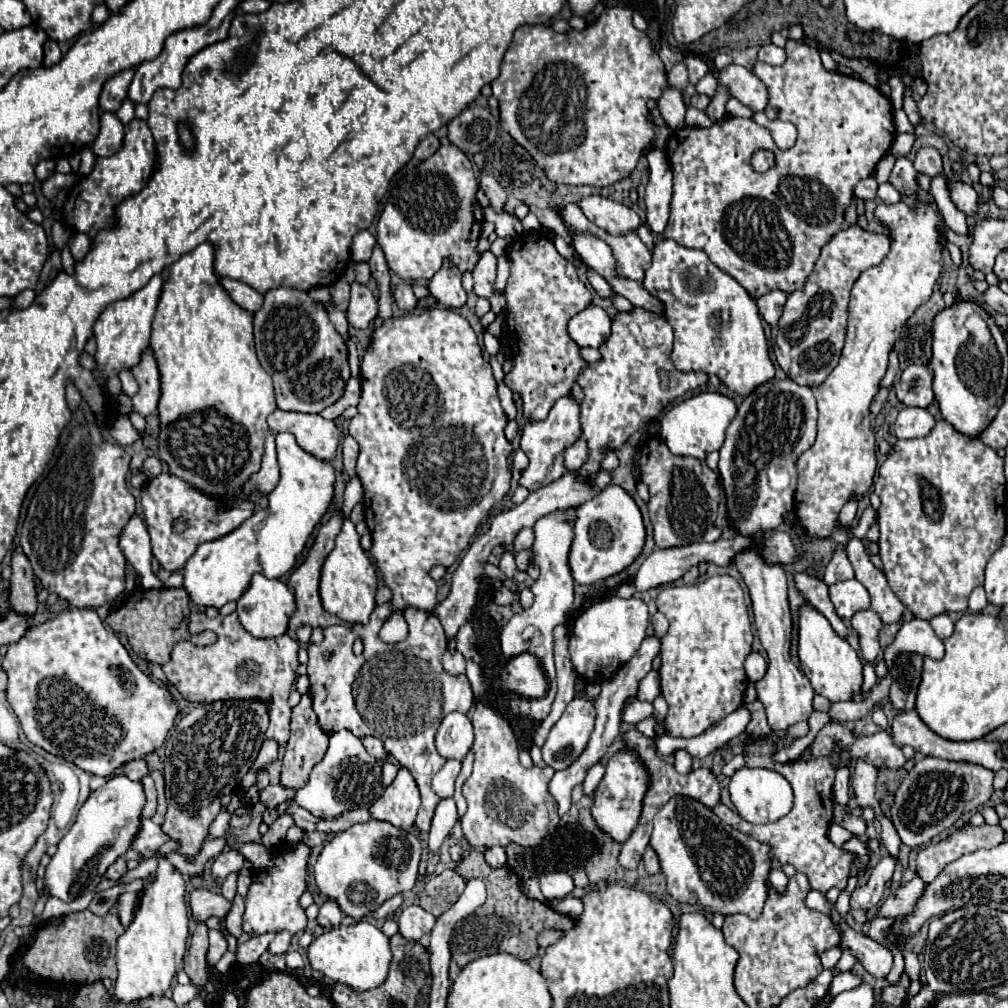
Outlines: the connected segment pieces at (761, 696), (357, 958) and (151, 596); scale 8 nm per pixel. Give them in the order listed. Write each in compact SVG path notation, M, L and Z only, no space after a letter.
M740 556L734 564L736 570L740 570L750 598L752 598L752 610L754 610L754 622L758 628L758 636L762 646L768 652L768 670L766 674L754 682L758 700L766 706L768 724L776 732L778 738L784 738L786 728L794 722L808 720L812 714L812 698L814 688L810 686L810 680L790 662L790 636L792 636L792 618L788 608L788 586L786 586L786 574L782 568L768 568L760 556Z
M366 920L352 926L332 928L320 934L318 938L314 938L314 942L308 946L308 962L314 970L358 992L380 986L388 976L390 960L392 960L392 952L390 952L388 938L382 934L380 928L376 928Z
M164 588L164 590L142 590L136 592L122 608L112 612L106 622L112 630L120 630L128 636L128 644L134 654L152 664L166 664L176 642L190 640L188 632L190 600L182 588Z

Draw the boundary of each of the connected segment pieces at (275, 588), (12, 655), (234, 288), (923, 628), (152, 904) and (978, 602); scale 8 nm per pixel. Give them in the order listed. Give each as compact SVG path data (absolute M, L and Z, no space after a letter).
M254 574L250 580L250 586L236 600L236 614L240 624L256 638L274 638L284 634L294 610L296 610L296 602L294 602L292 590L284 582L270 580L262 574Z
M92 608L64 610L56 618L30 628L18 642L8 646L2 666L8 674L6 700L16 712L26 738L90 774L110 776L118 766L160 748L178 714L172 694L154 684L134 664L122 642L112 630L104 628Z
M220 278L220 280L222 280L222 286L228 290L228 294L232 296L232 300L238 306L242 306L248 312L260 310L262 302L264 302L264 294L260 294L254 288L250 288L248 284L238 282L238 280L232 280L232 278Z
M912 618L900 628L896 640L884 652L886 664L892 664L892 656L896 656L900 648L904 648L904 652L920 652L920 656L932 656L934 660L944 656L942 640L936 636L930 622L922 618Z
M166 858L160 860L156 878L142 890L134 922L118 940L118 978L114 982L116 1002L136 1002L150 996L162 996L172 986L176 970L186 954L188 940L188 906L184 894L186 888L182 874L176 872Z
M976 586L976 588L972 590L968 604L970 604L970 610L972 610L972 612L980 612L980 610L986 608L988 600L986 600L986 594L984 594L984 588L982 588L982 586Z

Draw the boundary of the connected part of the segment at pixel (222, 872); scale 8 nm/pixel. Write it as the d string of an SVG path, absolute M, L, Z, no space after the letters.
M224 850L220 852L216 858L214 858L214 864L210 868L212 872L212 878L214 878L214 884L216 886L222 886L222 882L226 880L226 876L234 870L242 868L242 854L234 852L234 850Z

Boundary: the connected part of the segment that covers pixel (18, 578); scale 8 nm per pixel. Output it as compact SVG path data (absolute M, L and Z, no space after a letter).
M22 550L12 552L12 578L10 578L10 604L12 610L34 614L36 612L36 588L30 560Z

